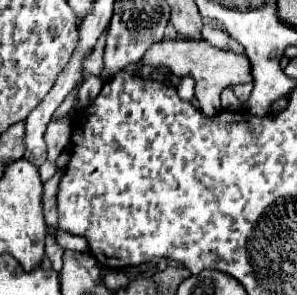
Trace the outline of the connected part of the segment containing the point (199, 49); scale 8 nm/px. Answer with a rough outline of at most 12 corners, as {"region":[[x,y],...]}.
{"region":[[205,40],[157,42],[143,56],[193,76],[205,116],[222,110],[223,88],[251,82],[245,56]]}

